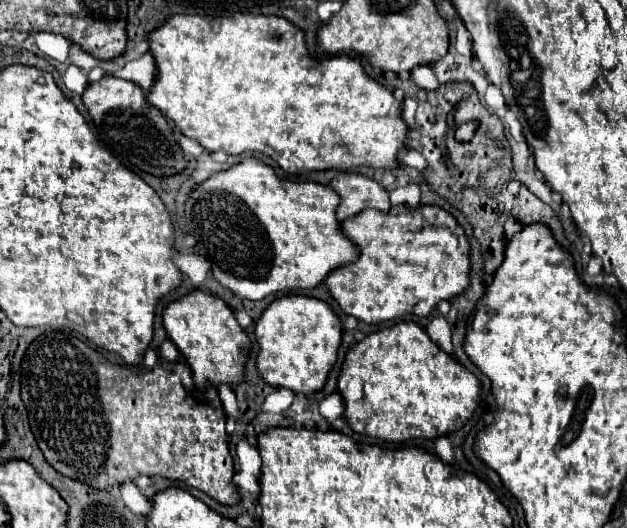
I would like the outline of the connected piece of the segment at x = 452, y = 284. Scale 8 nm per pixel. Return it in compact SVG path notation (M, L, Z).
M393 205L389 213L381 213L377 209L365 209L355 219L347 219L341 223L345 235L359 247L359 259L347 267L339 267L333 271L325 285L331 291L333 299L341 305L341 309L369 325L379 325L383 321L393 321L403 315L419 315L427 317L437 307L439 301L449 301L461 295L469 287L471 259L469 259L469 241L465 237L463 227L457 219L441 207L405 207Z

